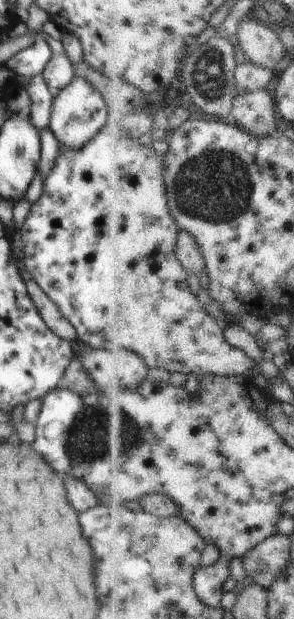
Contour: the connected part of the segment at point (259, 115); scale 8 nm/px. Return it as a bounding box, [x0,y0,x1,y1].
[232,88,277,138]

